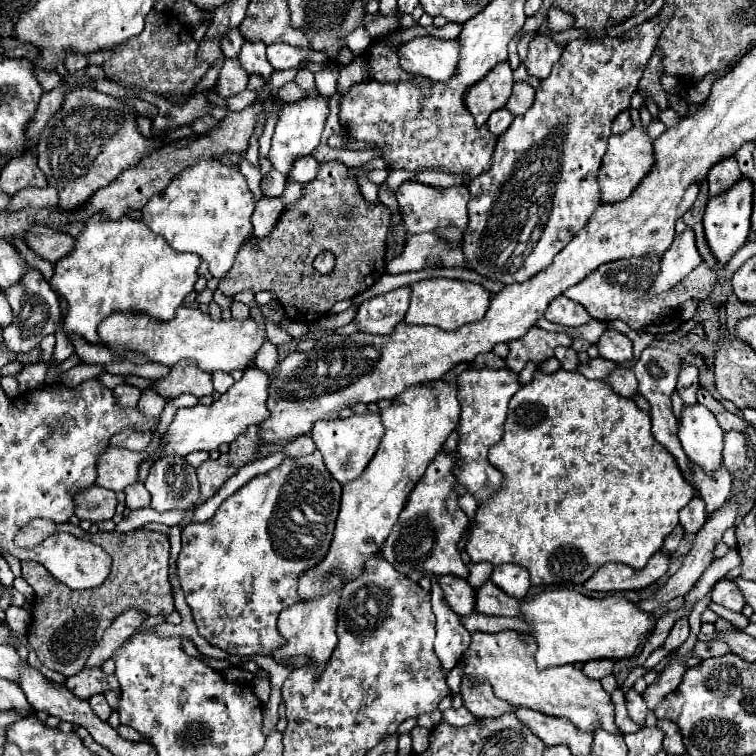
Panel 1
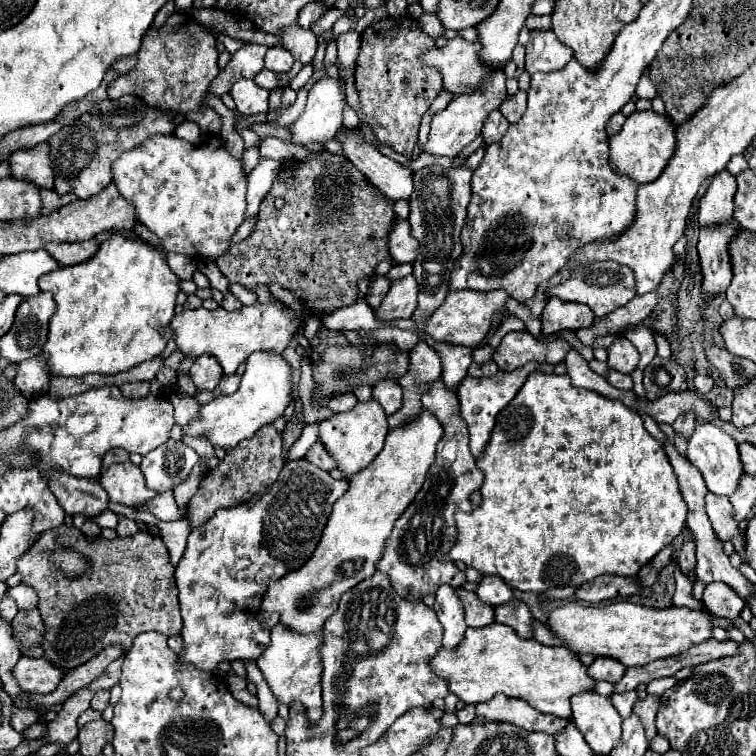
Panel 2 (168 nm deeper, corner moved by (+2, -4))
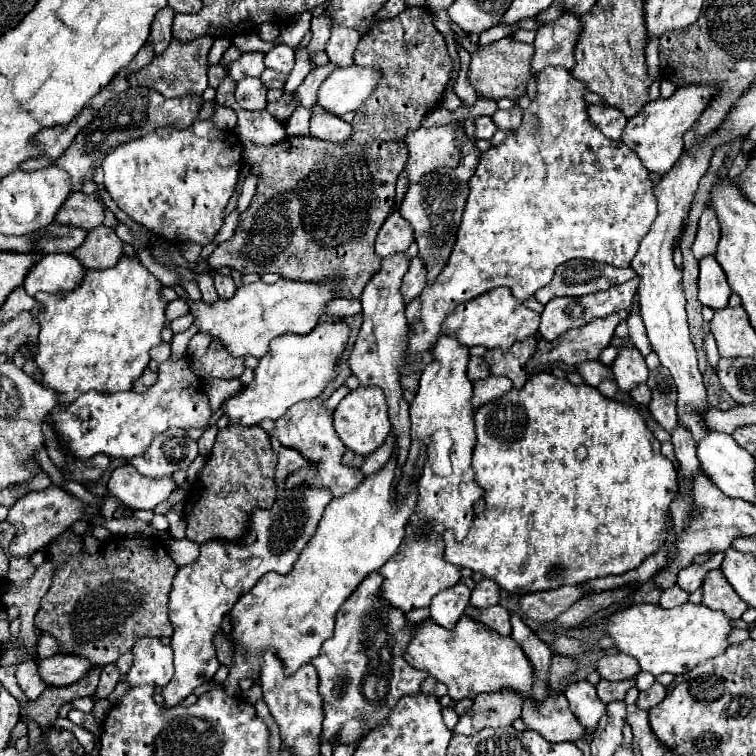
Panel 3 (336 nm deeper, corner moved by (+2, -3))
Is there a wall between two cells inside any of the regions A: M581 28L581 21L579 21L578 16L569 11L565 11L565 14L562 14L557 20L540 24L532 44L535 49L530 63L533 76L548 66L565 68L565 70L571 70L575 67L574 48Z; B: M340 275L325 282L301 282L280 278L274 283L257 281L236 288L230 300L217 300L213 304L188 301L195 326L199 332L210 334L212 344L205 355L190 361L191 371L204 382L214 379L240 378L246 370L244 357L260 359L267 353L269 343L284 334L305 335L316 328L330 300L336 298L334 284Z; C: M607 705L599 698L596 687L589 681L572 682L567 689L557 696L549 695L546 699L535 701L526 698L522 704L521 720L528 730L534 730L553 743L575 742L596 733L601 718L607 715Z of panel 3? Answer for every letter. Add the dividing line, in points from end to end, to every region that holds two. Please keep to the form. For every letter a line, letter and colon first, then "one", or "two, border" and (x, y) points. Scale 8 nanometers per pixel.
A: one
B: two, border (212, 340), (215, 339), (231, 355), (243, 357)
C: two, border (562, 692), (568, 702), (570, 711), (587, 735)

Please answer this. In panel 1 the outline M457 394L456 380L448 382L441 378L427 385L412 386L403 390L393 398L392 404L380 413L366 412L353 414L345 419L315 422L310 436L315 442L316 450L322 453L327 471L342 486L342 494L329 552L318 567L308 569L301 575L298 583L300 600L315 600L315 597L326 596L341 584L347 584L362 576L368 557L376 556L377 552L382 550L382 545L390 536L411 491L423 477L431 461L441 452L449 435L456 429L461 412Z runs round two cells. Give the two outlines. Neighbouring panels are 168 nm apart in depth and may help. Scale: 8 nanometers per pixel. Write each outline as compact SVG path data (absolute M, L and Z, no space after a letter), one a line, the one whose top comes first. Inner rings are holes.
M441 378L403 390L393 398L392 404L380 411L384 433L379 448L361 476L342 485L340 511L329 552L318 567L301 575L298 583L300 600L326 596L341 584L362 576L368 557L376 556L382 550L411 491L456 429L461 412L457 394L456 380L448 382Z
M380 413L353 414L352 417L315 422L310 436L315 442L316 450L322 453L325 467L332 477L345 485L361 476L379 448L384 428Z

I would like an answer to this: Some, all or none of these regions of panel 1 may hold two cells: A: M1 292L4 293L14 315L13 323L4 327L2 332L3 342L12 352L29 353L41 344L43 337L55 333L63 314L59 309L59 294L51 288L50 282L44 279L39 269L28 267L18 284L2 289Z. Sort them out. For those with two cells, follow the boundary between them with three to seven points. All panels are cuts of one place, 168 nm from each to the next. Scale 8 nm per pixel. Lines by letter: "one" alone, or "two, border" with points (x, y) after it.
A: one

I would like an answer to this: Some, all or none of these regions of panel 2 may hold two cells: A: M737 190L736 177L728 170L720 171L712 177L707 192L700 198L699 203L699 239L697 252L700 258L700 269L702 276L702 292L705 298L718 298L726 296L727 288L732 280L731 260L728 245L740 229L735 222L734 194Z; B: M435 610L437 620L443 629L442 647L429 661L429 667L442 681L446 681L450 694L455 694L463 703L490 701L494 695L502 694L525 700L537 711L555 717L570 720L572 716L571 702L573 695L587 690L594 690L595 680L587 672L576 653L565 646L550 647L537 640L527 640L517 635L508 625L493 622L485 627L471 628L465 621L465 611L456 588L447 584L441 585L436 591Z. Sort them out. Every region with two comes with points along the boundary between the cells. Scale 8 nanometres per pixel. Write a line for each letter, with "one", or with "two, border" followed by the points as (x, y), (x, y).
A: two, border (733, 220), (722, 222), (715, 226), (703, 226), (700, 228)
B: two, border (467, 626), (459, 644), (450, 648), (442, 646)

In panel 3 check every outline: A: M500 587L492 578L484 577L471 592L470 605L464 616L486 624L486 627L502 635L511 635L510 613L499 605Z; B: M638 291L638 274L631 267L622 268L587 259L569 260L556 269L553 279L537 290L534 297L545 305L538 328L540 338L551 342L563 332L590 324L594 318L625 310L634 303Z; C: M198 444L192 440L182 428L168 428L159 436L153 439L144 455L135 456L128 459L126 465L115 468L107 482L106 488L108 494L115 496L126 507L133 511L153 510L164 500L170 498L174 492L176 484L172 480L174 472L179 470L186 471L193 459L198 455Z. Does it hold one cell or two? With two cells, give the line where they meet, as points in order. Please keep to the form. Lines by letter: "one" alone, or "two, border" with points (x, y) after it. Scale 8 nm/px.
A: two, border (498, 604), (496, 603), (489, 607), (469, 605)
B: two, border (637, 277), (593, 293), (553, 297), (545, 305)
C: two, border (127, 463), (131, 463), (147, 476), (171, 476)

